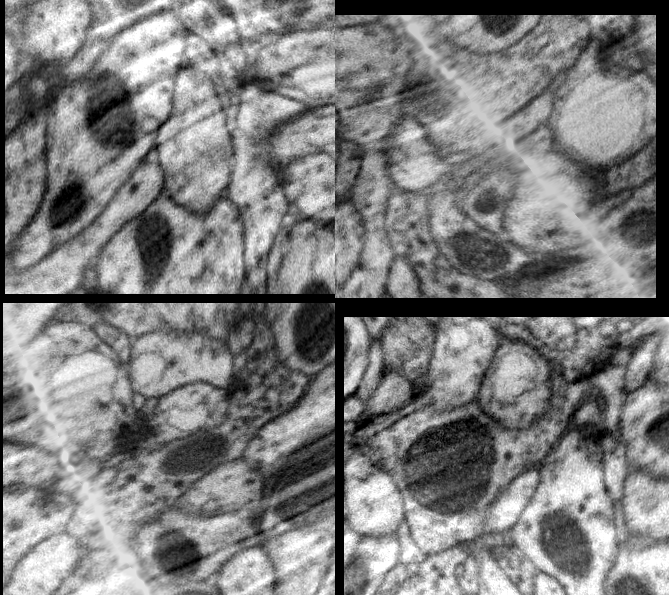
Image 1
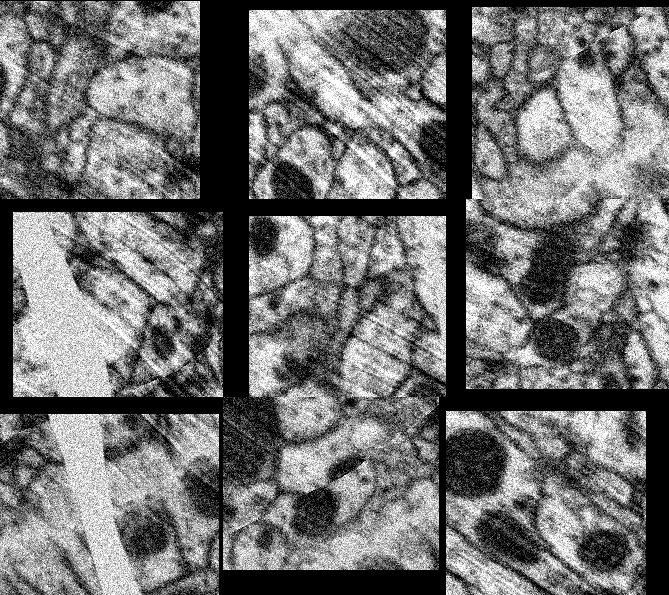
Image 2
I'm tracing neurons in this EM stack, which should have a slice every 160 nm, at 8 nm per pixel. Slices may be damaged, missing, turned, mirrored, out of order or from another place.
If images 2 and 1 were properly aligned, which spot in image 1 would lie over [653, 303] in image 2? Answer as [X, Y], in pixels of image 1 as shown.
[380, 200]

